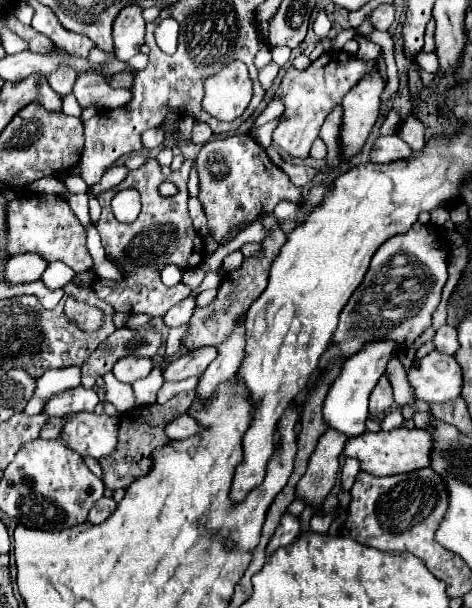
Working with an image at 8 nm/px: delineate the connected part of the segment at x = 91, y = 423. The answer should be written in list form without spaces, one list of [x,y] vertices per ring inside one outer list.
[[[77,412],[65,416],[59,438],[81,456],[101,458],[115,450],[119,418],[95,412]]]

